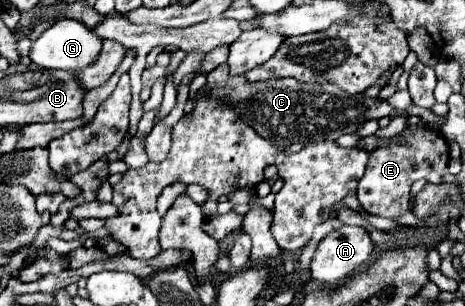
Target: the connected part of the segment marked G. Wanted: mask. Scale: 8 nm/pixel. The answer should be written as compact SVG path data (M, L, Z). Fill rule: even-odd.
M57 20L51 28L47 28L35 42L31 48L31 60L33 64L41 66L41 68L59 68L59 70L85 70L87 66L91 66L99 52L101 52L101 44L103 40L91 30L87 28L83 22L77 20Z

